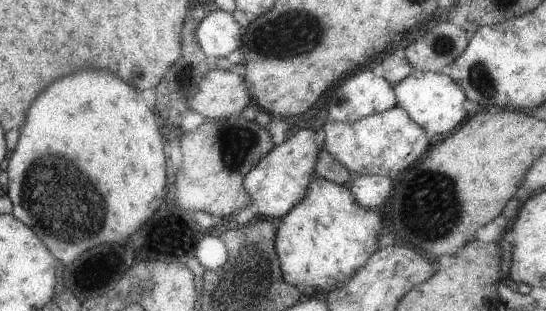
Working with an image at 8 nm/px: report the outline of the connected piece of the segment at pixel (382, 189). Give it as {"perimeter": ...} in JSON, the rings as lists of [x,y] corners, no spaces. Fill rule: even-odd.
{"perimeter":[[[359,175],[348,187],[359,205],[364,208],[380,206],[392,192],[392,180],[380,175]]]}

